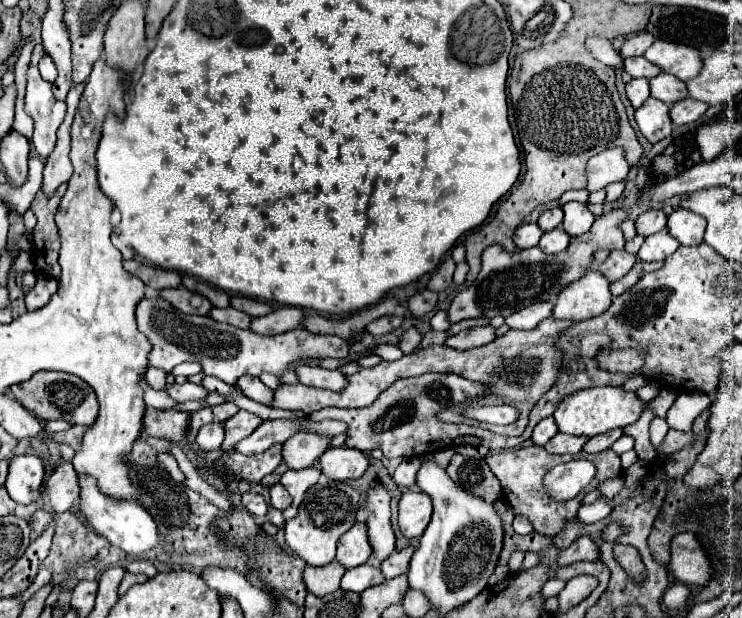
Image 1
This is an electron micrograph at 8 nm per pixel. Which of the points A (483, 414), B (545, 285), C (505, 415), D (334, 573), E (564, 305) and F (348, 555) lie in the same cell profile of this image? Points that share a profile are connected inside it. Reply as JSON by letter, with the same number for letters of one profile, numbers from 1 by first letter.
{"A":1,"B":2,"C":1,"D":3,"E":4,"F":5}

